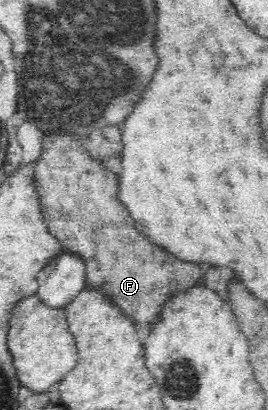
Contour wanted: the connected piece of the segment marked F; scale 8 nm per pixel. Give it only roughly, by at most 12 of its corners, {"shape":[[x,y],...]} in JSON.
{"shape":[[44,137],[44,221],[86,288],[158,321],[200,267],[134,229],[116,175]]}

